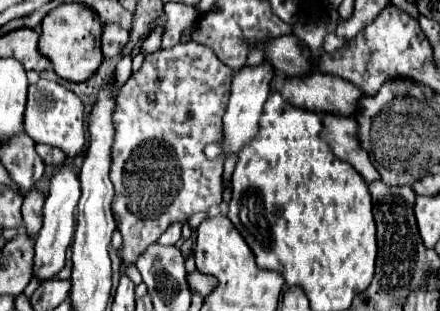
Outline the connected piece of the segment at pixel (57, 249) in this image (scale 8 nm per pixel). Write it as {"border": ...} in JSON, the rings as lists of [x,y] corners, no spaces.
{"border":[[[63,165],[55,177],[51,179],[51,189],[49,195],[45,199],[45,207],[43,207],[43,227],[35,239],[35,259],[33,259],[33,277],[39,281],[47,281],[53,279],[65,265],[65,253],[67,247],[73,241],[73,231],[75,231],[75,207],[79,201],[81,189],[79,189],[79,179],[73,171],[73,167]]]}

